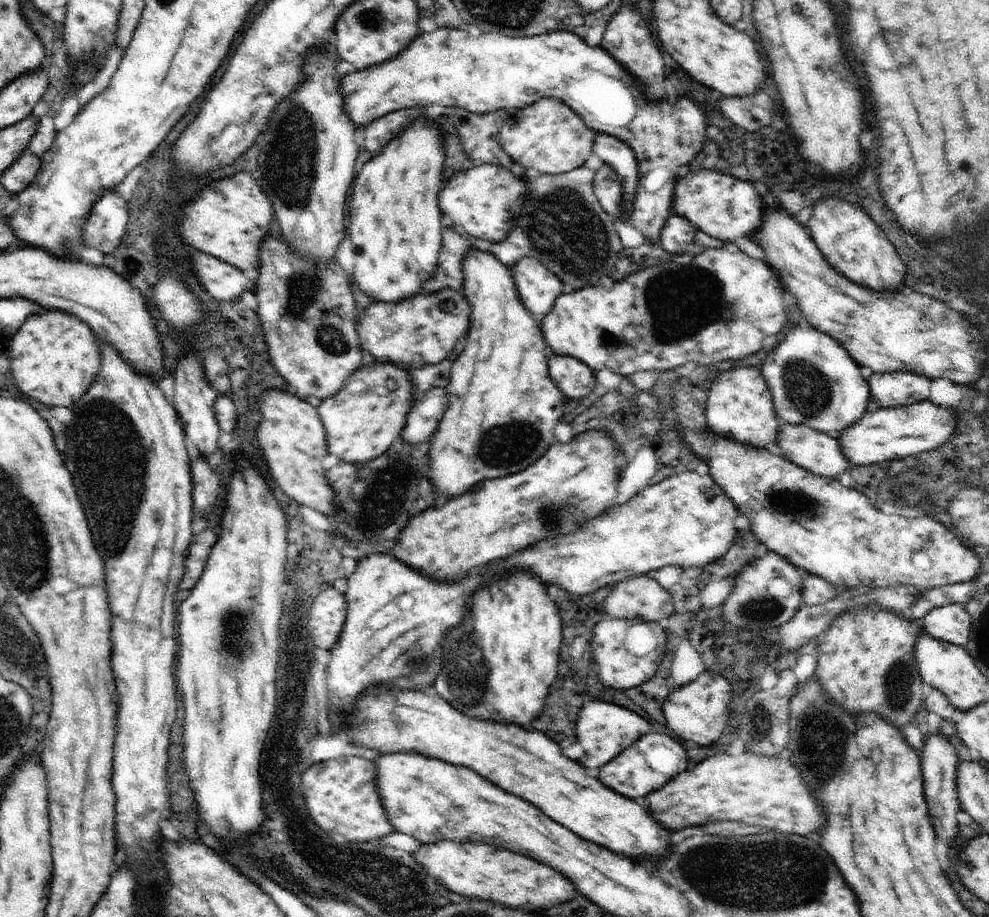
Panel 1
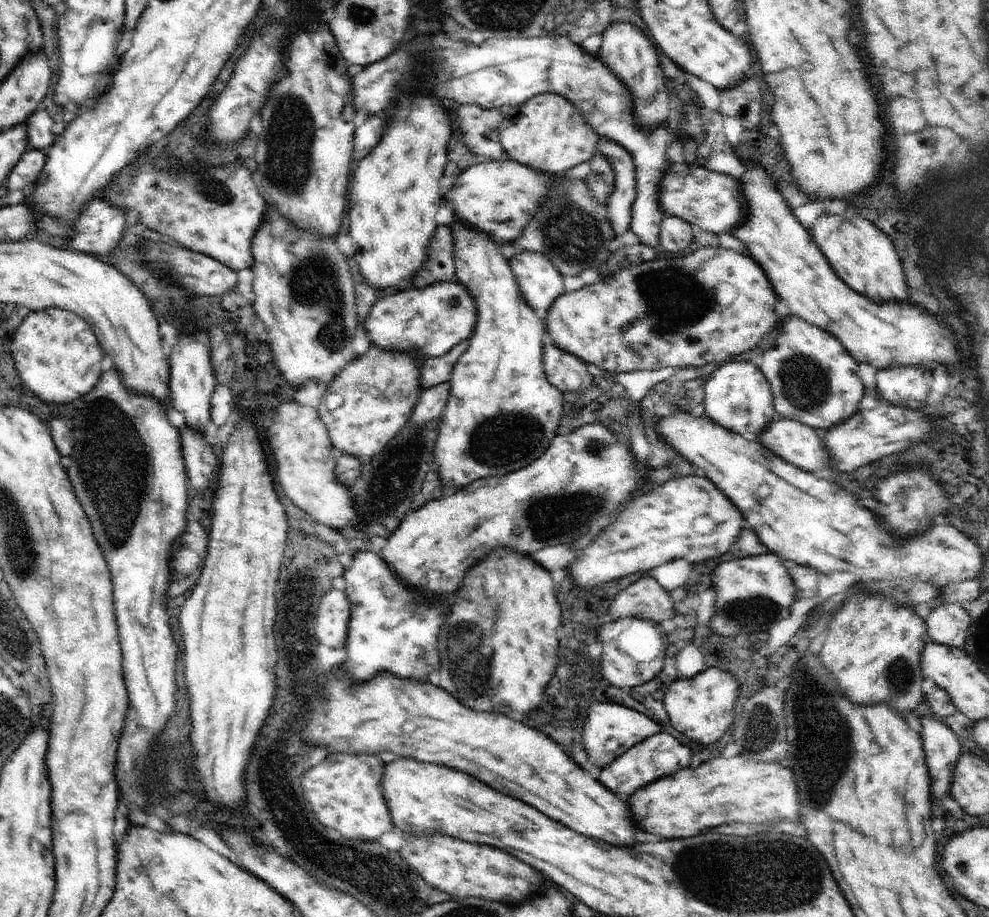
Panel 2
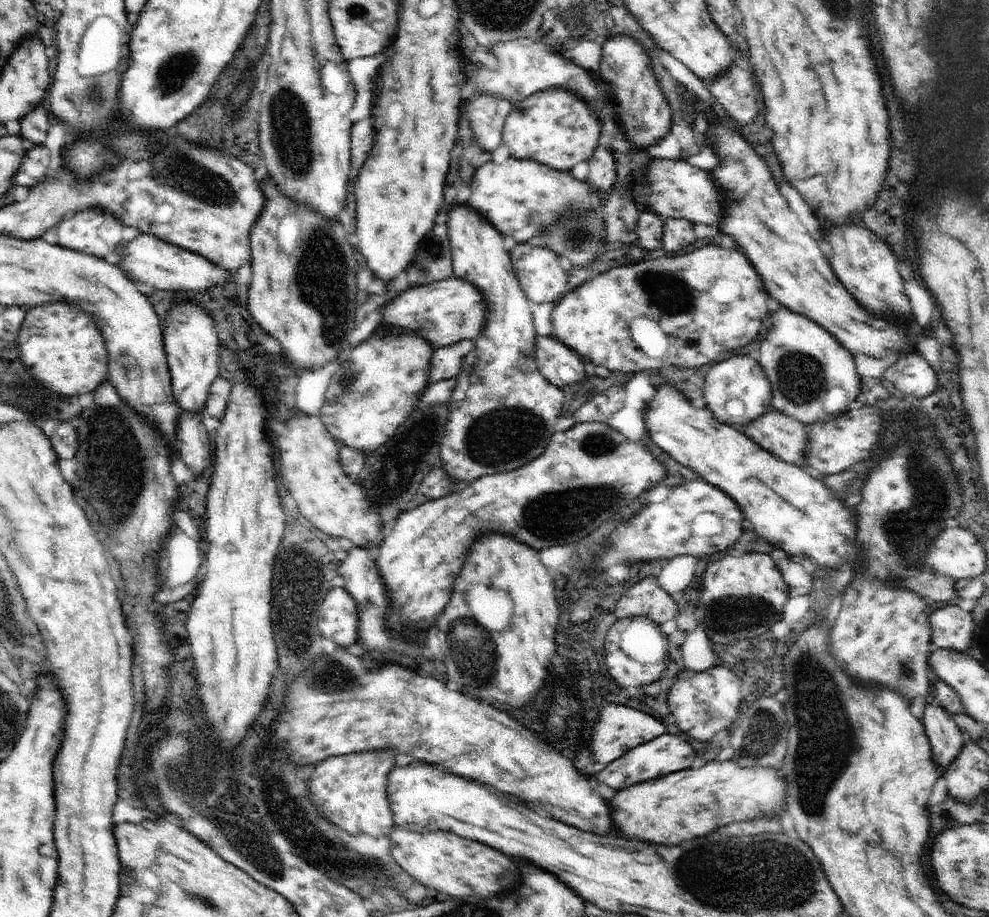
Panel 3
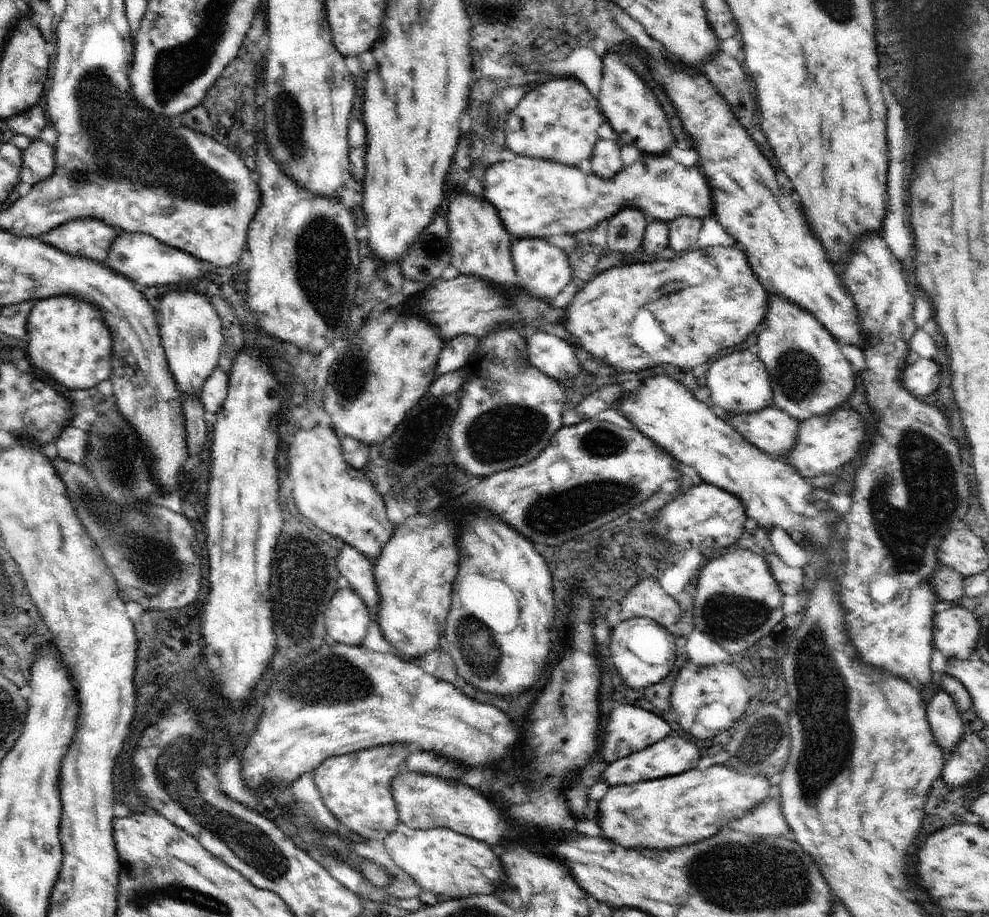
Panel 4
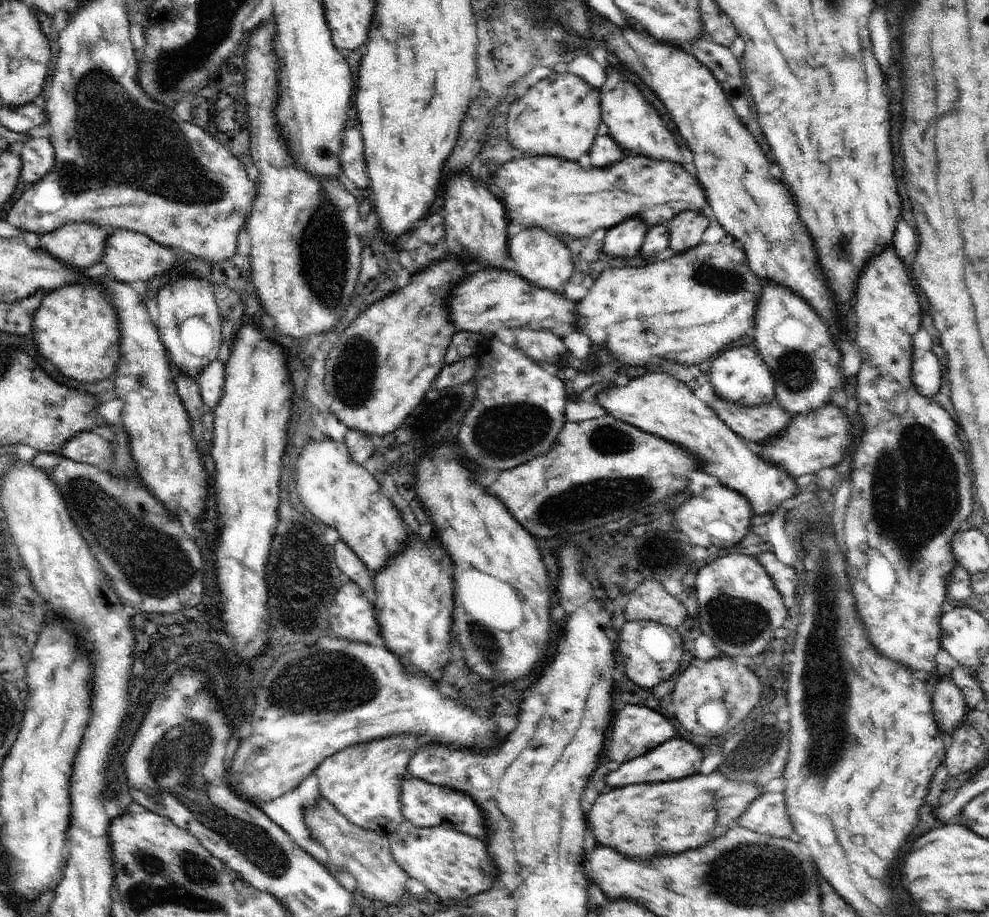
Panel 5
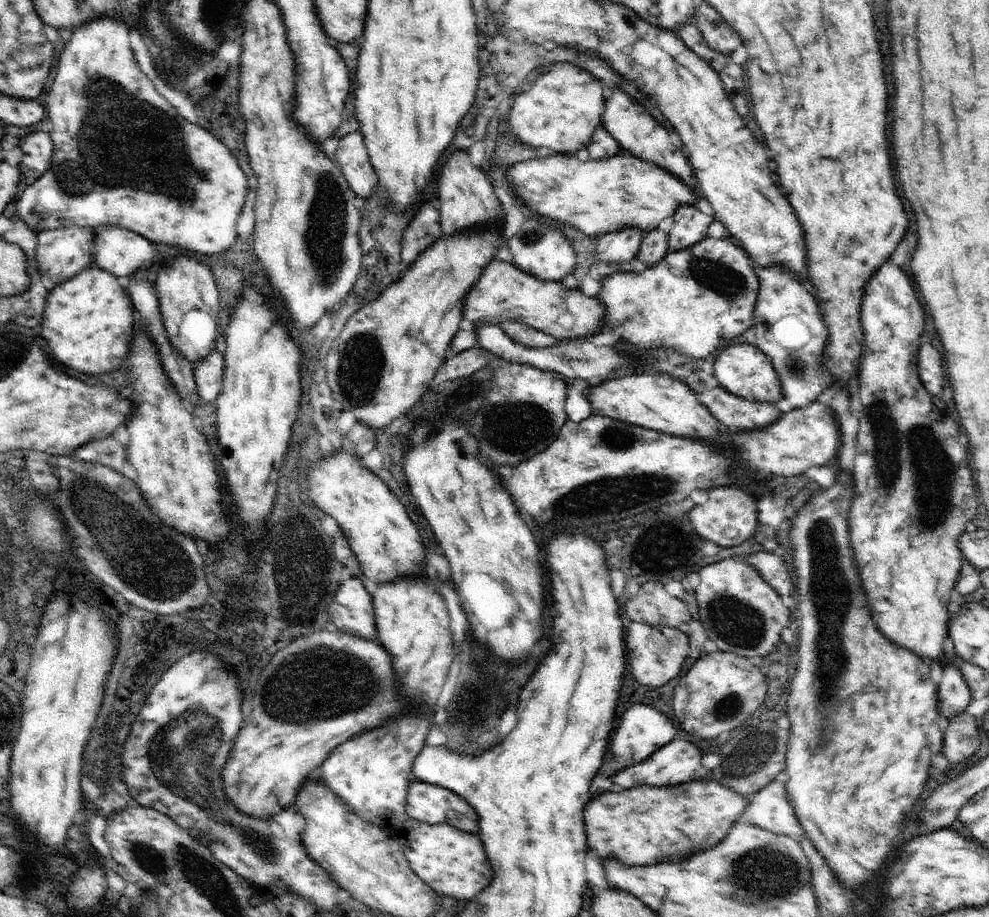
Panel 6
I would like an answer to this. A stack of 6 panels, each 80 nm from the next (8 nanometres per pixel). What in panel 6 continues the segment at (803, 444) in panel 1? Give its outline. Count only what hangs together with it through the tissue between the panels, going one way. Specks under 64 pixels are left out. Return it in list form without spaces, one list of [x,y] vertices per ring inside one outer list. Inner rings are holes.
[[[720,385],[715,388],[701,387],[700,392],[695,394],[728,430],[756,430],[776,422],[782,414],[776,405],[739,397]]]

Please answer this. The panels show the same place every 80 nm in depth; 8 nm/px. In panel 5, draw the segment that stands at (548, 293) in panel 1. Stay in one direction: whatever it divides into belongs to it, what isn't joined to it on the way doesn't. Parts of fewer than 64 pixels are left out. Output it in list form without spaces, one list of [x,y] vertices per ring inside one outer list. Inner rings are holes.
[[[525,227],[508,241],[508,252],[516,262],[516,273],[541,289],[562,290],[574,272],[573,256],[562,240],[542,227]]]

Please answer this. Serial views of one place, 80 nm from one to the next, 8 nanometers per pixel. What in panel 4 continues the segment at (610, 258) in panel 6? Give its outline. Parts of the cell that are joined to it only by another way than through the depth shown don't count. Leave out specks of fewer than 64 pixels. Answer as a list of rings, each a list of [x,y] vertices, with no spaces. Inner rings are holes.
[[[623,208],[606,224],[606,246],[612,253],[628,254],[641,246],[645,228],[650,223],[639,210]]]

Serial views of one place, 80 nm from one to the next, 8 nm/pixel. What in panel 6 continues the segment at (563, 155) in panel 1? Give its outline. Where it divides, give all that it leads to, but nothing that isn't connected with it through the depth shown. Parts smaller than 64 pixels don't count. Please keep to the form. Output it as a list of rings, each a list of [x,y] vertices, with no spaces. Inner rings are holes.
[[[568,61],[557,62],[547,73],[540,75],[527,91],[516,97],[510,110],[514,140],[543,153],[553,150],[575,156],[578,150],[587,147],[590,137],[601,125],[607,101],[602,95],[604,89],[605,86],[598,82],[592,71]]]

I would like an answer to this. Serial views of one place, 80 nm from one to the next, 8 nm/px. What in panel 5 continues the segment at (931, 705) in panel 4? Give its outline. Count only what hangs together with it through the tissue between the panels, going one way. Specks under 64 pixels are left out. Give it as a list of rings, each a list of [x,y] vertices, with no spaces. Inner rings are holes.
[[[945,677],[935,684],[932,706],[938,728],[946,738],[964,722],[968,712],[965,694],[950,677]]]

